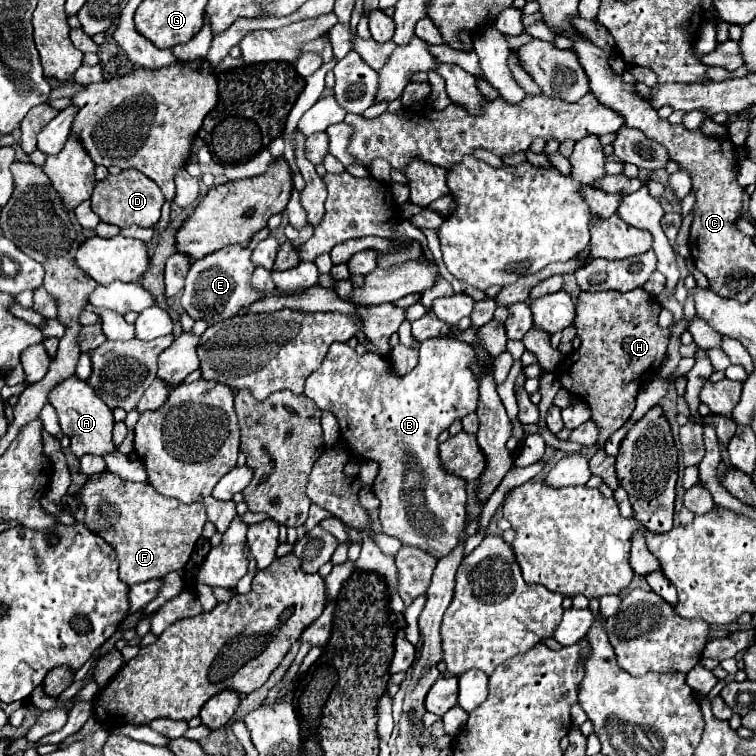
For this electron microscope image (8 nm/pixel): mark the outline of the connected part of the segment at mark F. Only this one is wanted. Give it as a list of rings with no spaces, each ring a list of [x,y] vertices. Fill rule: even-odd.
[[[108,470],[100,472],[98,478],[88,478],[80,494],[86,508],[84,522],[94,534],[112,544],[120,562],[118,576],[128,586],[182,570],[190,560],[206,522],[204,502],[184,504],[176,498],[158,494],[148,482],[124,482]]]

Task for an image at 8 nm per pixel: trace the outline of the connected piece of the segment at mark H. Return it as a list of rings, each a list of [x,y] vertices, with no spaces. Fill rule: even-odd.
[[[642,288],[632,292],[582,292],[574,318],[582,344],[564,358],[564,376],[560,376],[560,368],[556,372],[562,388],[582,398],[592,410],[592,420],[600,426],[598,452],[590,458],[590,472],[600,476],[612,490],[620,484],[614,472],[614,458],[604,452],[604,442],[630,418],[642,384],[658,374],[666,356],[670,330],[658,326],[658,314],[658,300]]]

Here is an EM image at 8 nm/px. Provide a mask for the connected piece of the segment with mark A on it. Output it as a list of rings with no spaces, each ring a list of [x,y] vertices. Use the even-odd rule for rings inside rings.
[[[70,376],[68,380],[62,380],[60,384],[56,384],[56,388],[52,388],[48,402],[54,406],[58,414],[62,432],[72,440],[70,450],[76,456],[82,456],[82,454],[104,456],[116,450],[112,444],[112,426],[114,426],[112,410],[104,406],[104,402],[94,394],[94,390],[84,380],[80,380],[78,376]]]

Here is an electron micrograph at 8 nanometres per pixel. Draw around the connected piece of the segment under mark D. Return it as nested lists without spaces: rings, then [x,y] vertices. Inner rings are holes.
[[[122,170],[118,176],[108,174],[104,180],[96,182],[90,204],[92,204],[92,212],[96,212],[96,216],[106,224],[116,224],[118,228],[132,226],[132,224],[150,228],[160,220],[160,208],[164,204],[164,196],[158,184],[148,176],[144,176],[142,172]]]

